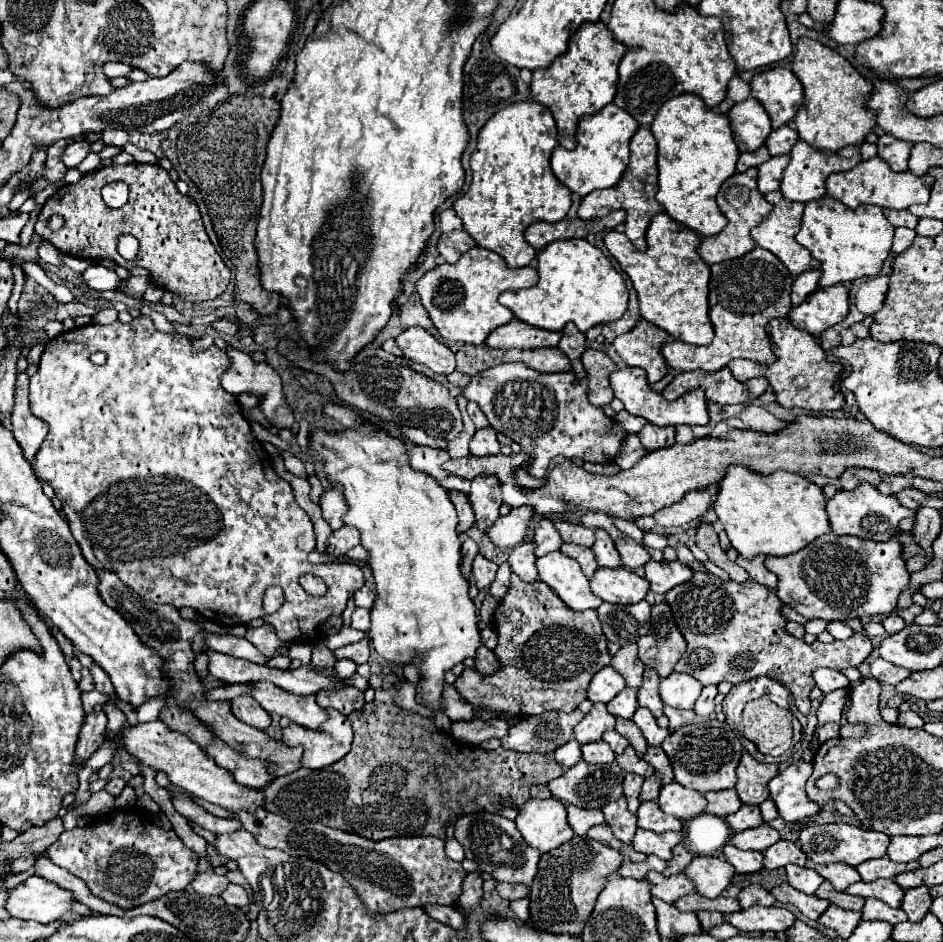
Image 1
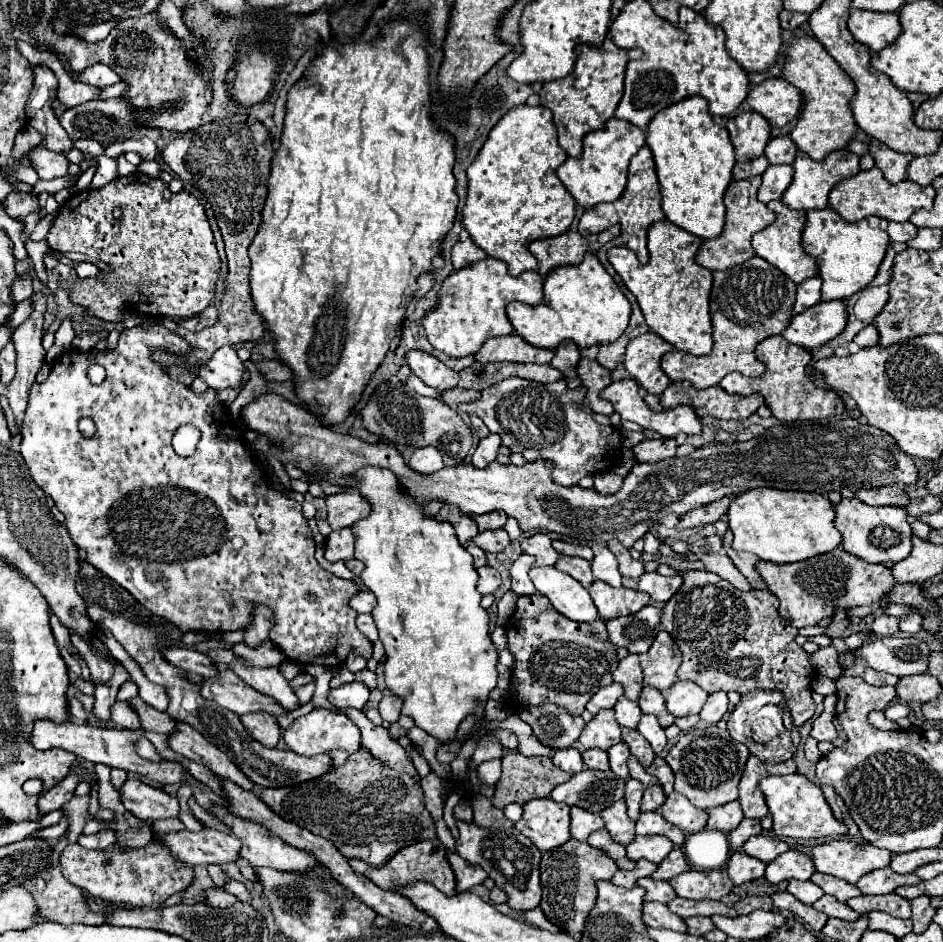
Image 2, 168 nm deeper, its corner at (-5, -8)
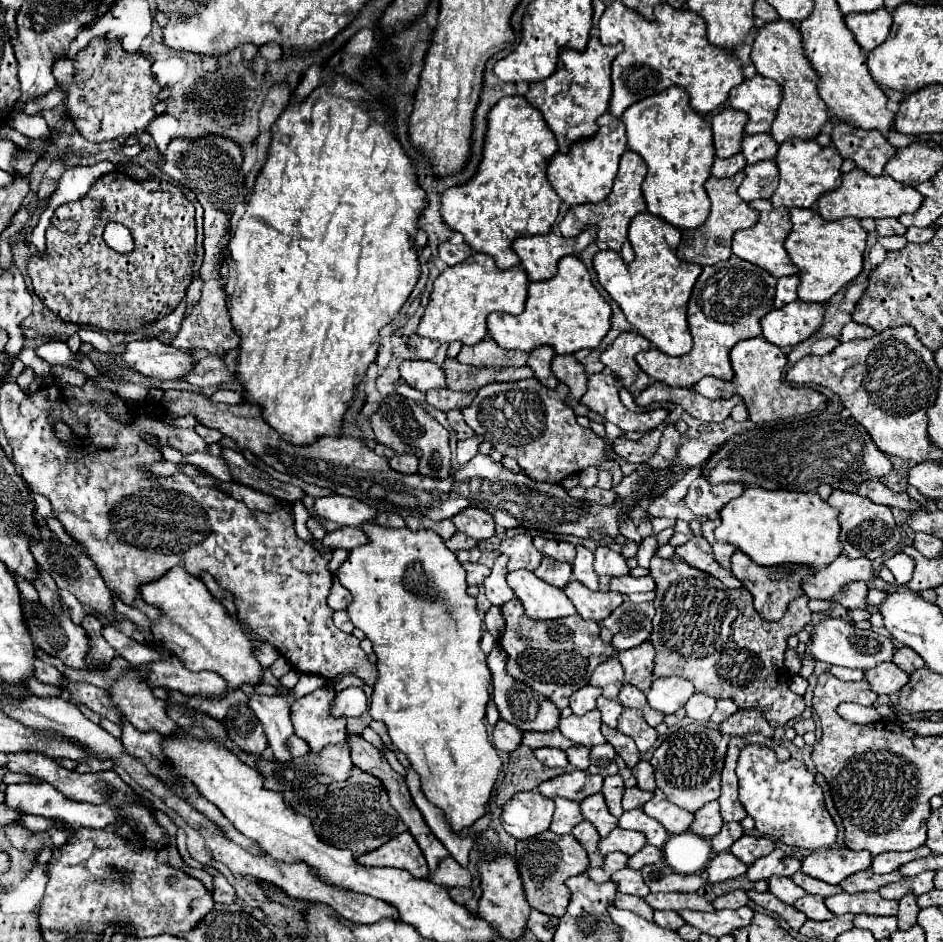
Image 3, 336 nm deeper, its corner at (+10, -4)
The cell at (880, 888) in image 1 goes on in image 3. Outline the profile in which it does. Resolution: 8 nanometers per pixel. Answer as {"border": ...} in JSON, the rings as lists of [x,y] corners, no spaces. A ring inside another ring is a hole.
{"border":[[[876,891],[868,893],[838,893],[826,899],[826,907],[834,915],[866,913],[866,915],[896,915],[898,901],[882,899]]]}

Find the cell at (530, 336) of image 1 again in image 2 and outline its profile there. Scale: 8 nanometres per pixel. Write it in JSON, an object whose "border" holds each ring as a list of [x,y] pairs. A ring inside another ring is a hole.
{"border":[[[511,333],[507,337],[489,339],[479,353],[475,353],[475,361],[479,363],[499,363],[499,361],[511,361],[511,363],[549,363],[555,353],[551,349],[537,349],[533,345],[527,345],[519,335]]]}

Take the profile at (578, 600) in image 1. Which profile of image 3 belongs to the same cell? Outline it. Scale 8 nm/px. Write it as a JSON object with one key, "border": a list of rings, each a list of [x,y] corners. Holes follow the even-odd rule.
{"border":[[[518,569],[508,573],[508,585],[524,603],[526,615],[532,619],[560,619],[576,613],[576,607],[560,587],[538,579],[532,571]]]}

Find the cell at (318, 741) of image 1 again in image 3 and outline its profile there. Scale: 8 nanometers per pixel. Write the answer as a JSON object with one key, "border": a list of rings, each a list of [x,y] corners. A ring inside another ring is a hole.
{"border":[[[322,687],[292,705],[294,733],[302,737],[312,751],[346,741],[346,717],[330,715],[330,699],[334,699],[334,691]]]}

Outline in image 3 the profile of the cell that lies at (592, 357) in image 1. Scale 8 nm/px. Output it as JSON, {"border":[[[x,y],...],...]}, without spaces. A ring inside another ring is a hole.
{"border":[[[556,355],[552,361],[552,373],[558,377],[558,381],[570,387],[570,395],[566,403],[574,409],[574,413],[588,415],[590,409],[586,405],[580,405],[580,397],[586,393],[586,381],[588,381],[582,363],[578,363],[574,355]]]}

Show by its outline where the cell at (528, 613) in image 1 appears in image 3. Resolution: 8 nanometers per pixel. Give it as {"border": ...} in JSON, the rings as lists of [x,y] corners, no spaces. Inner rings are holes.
{"border":[[[518,599],[508,601],[502,607],[502,615],[506,619],[506,629],[500,637],[500,647],[508,653],[506,671],[514,679],[548,697],[552,703],[558,705],[558,709],[568,707],[574,689],[586,685],[590,673],[602,661],[614,655],[612,645],[602,643],[598,623],[584,621],[580,615],[548,621],[530,619],[526,617],[524,605],[520,605]]]}

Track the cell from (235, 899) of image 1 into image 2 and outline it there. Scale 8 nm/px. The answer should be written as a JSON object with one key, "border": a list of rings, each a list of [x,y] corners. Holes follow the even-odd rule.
{"border":[[[207,889],[205,893],[203,893],[203,897],[205,897],[205,903],[209,903],[211,907],[219,907],[219,909],[223,909],[223,907],[229,907],[231,903],[235,903],[237,901],[237,897],[235,895],[231,895],[231,893],[227,893],[225,889]]]}

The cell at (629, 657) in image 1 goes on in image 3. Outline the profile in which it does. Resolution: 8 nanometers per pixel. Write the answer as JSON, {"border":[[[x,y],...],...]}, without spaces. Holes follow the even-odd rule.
{"border":[[[610,657],[608,661],[600,663],[596,667],[596,671],[592,673],[590,685],[596,685],[602,689],[602,695],[604,697],[610,697],[610,699],[616,699],[622,685],[624,685],[624,671],[622,671],[622,665],[618,661],[618,657]]]}

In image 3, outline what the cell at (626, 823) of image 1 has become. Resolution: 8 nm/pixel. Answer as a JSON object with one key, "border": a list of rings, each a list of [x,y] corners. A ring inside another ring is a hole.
{"border":[[[602,793],[586,797],[580,803],[580,807],[582,807],[582,815],[586,817],[586,821],[590,821],[598,829],[600,837],[606,837],[614,827],[618,827],[618,819],[610,815]]]}

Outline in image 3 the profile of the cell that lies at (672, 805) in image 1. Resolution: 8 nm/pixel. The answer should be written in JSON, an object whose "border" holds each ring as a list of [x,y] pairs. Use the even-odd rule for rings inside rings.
{"border":[[[660,789],[654,791],[654,797],[642,809],[648,817],[658,819],[668,829],[668,833],[672,833],[672,835],[688,831],[692,821],[694,821],[694,813],[674,805]]]}

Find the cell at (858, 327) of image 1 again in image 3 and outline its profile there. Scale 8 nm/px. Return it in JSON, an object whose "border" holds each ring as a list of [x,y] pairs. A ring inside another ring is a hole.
{"border":[[[850,321],[850,323],[844,325],[844,329],[842,329],[842,333],[840,333],[840,341],[868,339],[868,337],[872,337],[872,335],[876,335],[874,329],[868,329],[868,327],[864,327],[864,325],[856,323],[856,321]]]}

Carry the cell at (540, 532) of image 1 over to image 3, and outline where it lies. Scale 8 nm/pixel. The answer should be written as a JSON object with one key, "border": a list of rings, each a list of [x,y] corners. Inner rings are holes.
{"border":[[[514,535],[510,539],[502,539],[500,551],[510,557],[508,571],[514,571],[514,569],[534,571],[542,559],[542,553],[532,545],[530,535]]]}

